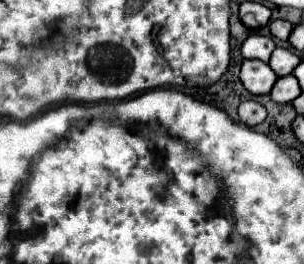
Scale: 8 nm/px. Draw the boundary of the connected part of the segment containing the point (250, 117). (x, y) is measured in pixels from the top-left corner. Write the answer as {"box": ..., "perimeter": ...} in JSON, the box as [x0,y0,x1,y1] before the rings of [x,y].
{"box":[239,100,267,126],"perimeter":[[[243,100],[239,104],[239,122],[245,126],[257,126],[267,118],[267,110],[255,100]]]}

